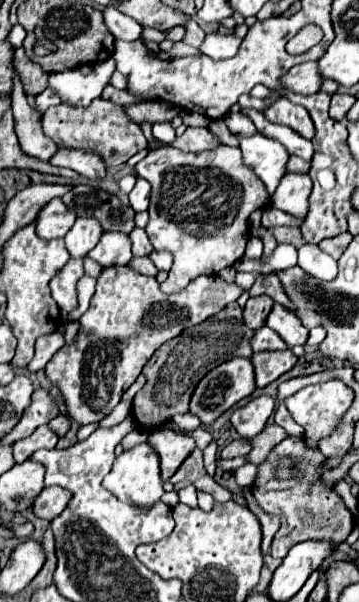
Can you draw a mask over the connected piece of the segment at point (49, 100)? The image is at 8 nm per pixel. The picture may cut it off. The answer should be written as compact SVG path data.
M43 90L41 94L35 96L35 106L33 106L33 108L43 114L49 106L55 106L55 104L59 104L57 96L53 96L53 92L49 92L49 90Z

